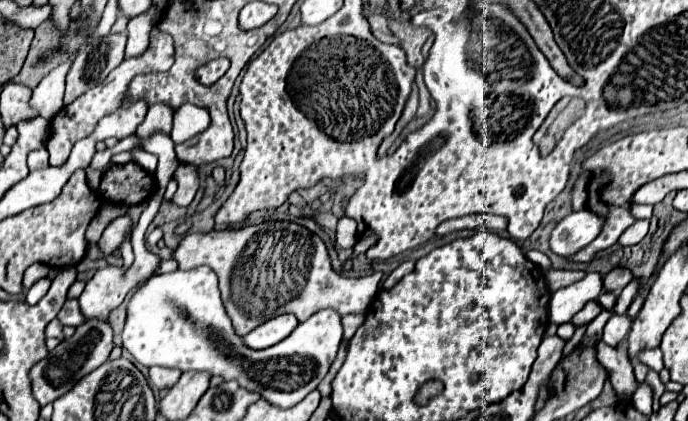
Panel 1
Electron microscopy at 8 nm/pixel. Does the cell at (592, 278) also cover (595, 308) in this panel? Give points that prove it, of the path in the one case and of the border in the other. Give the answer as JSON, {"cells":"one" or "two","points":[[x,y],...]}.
{"cells":"two","points":[[571,322],[571,319],[579,311],[581,311],[581,309],[583,309],[583,307],[585,307],[585,305],[589,301],[597,300]]}

